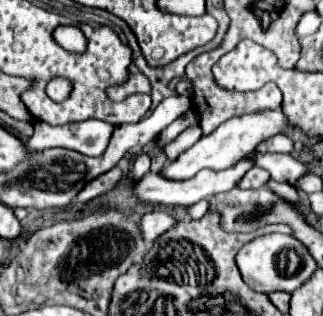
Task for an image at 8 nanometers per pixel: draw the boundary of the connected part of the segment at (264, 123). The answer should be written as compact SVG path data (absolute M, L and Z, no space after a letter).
M281 109L275 111L259 111L259 113L247 113L247 115L235 115L231 117L227 123L221 123L211 135L201 137L191 149L187 149L177 161L169 161L163 167L163 175L169 179L189 179L191 175L195 175L201 169L213 169L213 171L221 171L227 169L231 165L235 165L239 159L243 159L245 155L249 155L263 139L269 139L271 135L279 135L285 133L291 125L287 123L285 115L281 113Z

